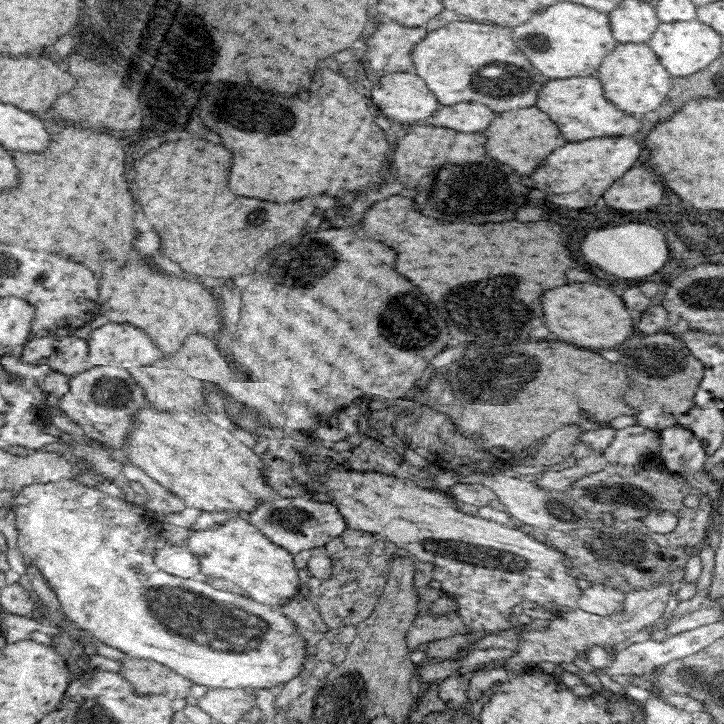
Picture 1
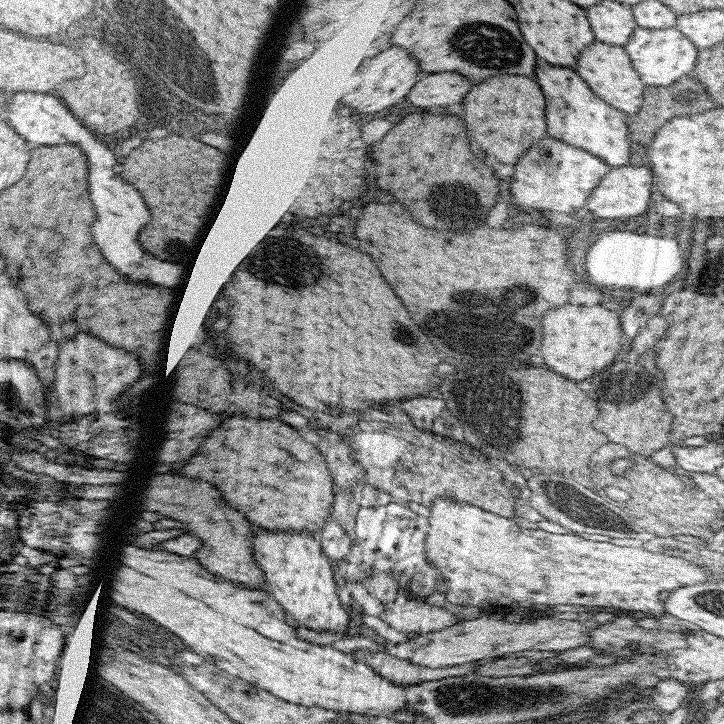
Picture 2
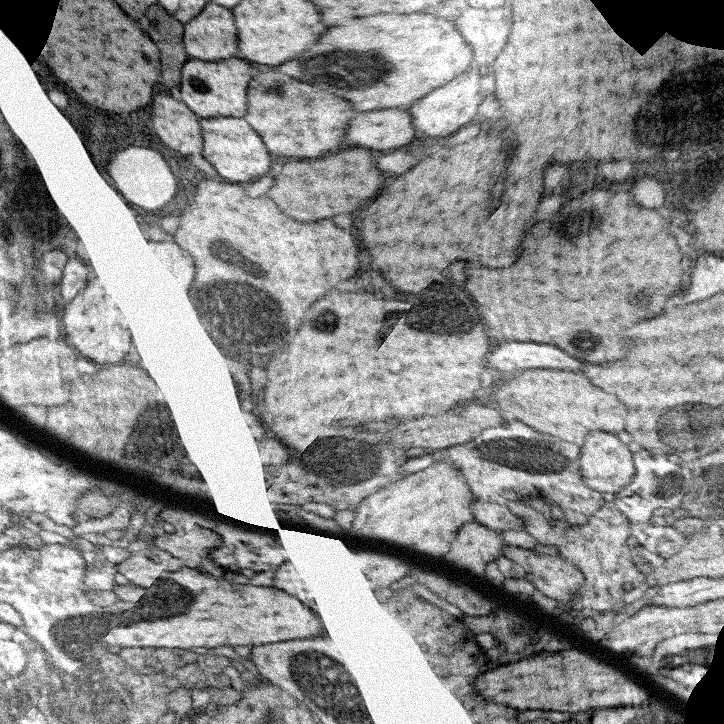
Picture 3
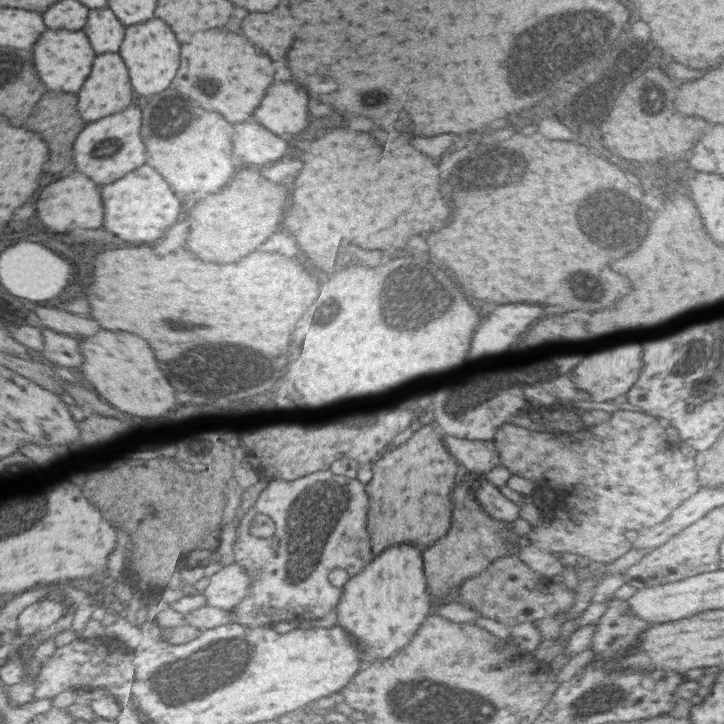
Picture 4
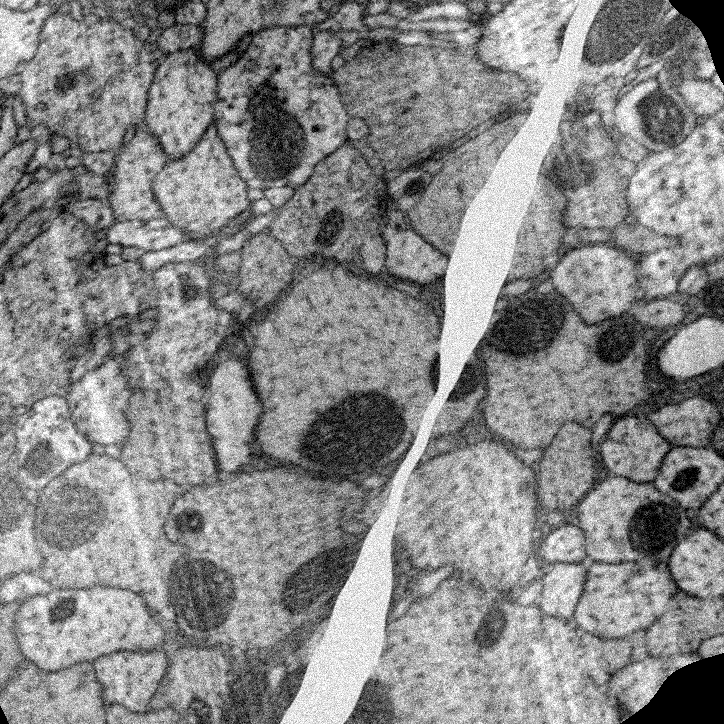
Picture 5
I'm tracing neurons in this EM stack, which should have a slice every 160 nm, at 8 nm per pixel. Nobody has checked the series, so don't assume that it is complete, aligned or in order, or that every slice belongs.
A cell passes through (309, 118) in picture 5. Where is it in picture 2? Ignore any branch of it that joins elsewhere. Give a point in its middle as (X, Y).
(394, 538)

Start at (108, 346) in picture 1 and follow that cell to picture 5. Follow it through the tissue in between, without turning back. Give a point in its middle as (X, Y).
(95, 403)

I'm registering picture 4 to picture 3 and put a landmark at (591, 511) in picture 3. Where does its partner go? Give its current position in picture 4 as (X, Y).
(613, 415)

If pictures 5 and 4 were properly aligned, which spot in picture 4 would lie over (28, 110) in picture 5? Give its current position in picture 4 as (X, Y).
(544, 692)

